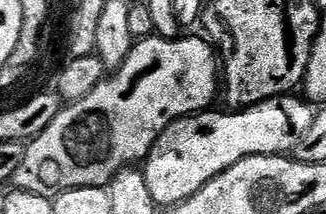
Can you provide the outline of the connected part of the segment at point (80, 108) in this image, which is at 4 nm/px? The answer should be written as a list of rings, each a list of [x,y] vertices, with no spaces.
[[[156,34],[150,35],[147,39],[139,39],[135,42],[133,49],[128,53],[128,57],[124,57],[124,61],[118,67],[117,71],[107,74],[103,78],[100,85],[96,85],[96,89],[92,89],[92,93],[88,93],[82,99],[75,99],[67,102],[65,106],[59,110],[58,116],[53,119],[35,139],[29,140],[25,144],[26,152],[20,155],[18,164],[18,173],[16,183],[21,190],[30,191],[32,194],[49,195],[51,197],[64,193],[68,189],[76,189],[77,187],[106,187],[110,179],[116,173],[120,173],[120,169],[131,165],[138,165],[145,160],[146,156],[154,147],[163,133],[174,124],[177,119],[185,119],[187,115],[197,115],[209,108],[214,98],[220,95],[220,63],[216,58],[216,52],[205,38],[197,39],[196,36],[190,35],[179,37],[177,39],[162,39]]]

